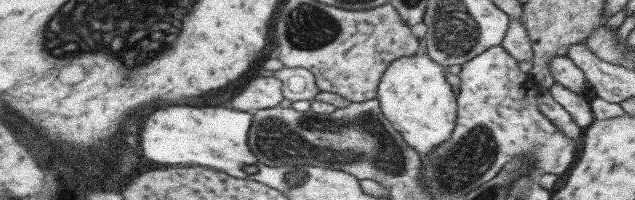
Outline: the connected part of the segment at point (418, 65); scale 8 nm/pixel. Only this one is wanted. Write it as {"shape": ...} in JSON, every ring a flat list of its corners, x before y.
{"shape":[[427,53,400,58,390,64,378,90,383,113,422,157,449,141,456,129,458,96,446,82,446,71,446,67,434,62]]}

